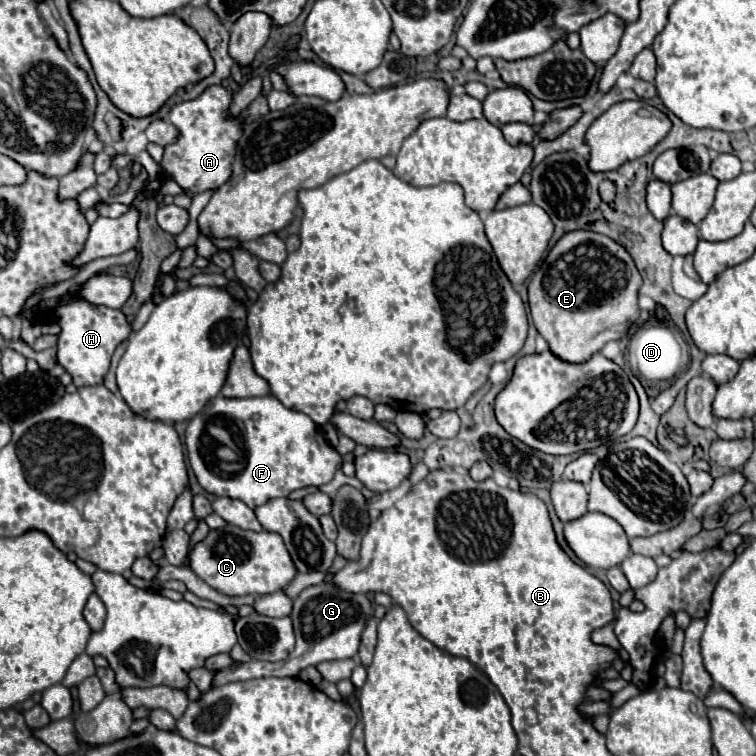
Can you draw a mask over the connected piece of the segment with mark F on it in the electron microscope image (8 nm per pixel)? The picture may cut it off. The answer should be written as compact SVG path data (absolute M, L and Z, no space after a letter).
M217 394L213 400L205 404L201 414L191 418L185 430L185 444L187 444L189 464L197 476L197 482L209 494L243 500L249 508L257 508L271 498L289 496L297 488L323 486L333 478L339 464L353 462L355 459L352 452L347 456L339 456L337 450L325 442L321 428L307 414L285 408L271 394L259 398L241 398L241 400Z

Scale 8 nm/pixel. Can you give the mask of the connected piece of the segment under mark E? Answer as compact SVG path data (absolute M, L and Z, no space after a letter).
M591 230L567 232L531 276L531 320L555 356L579 364L589 360L609 340L621 340L627 334L617 332L617 328L633 324L639 318L639 286L641 274L621 244Z

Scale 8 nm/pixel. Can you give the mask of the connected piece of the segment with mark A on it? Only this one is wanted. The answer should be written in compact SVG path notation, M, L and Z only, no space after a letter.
M211 86L199 98L181 102L171 110L169 120L179 128L179 138L175 144L165 146L161 168L169 172L183 190L189 190L193 194L199 194L203 190L217 190L231 176L235 144L241 136L241 122L249 124L269 112L265 96L259 96L237 120L231 120L227 118L229 104L231 92L223 86Z

